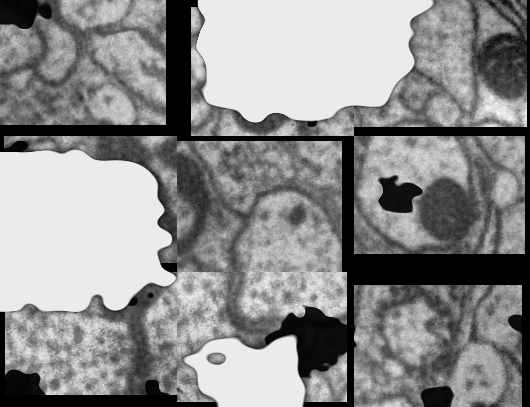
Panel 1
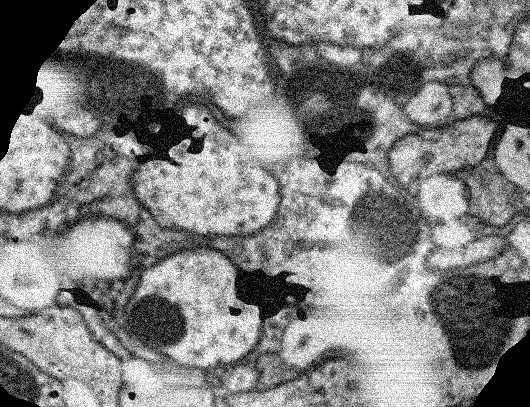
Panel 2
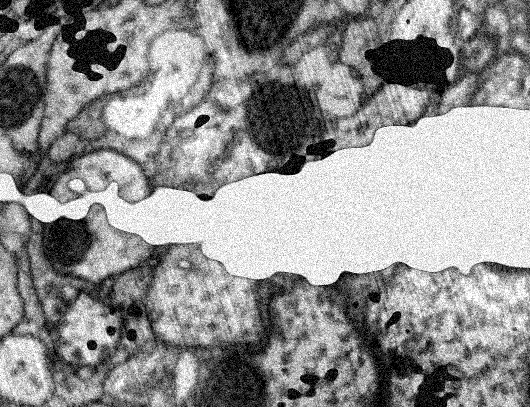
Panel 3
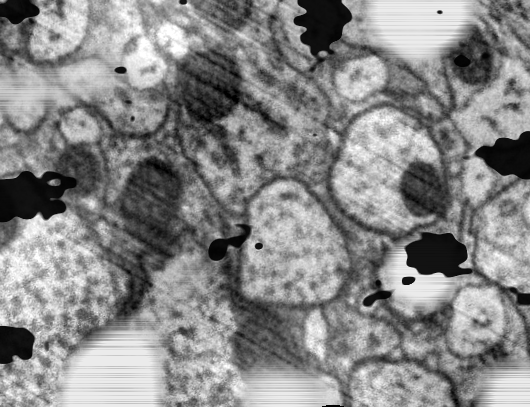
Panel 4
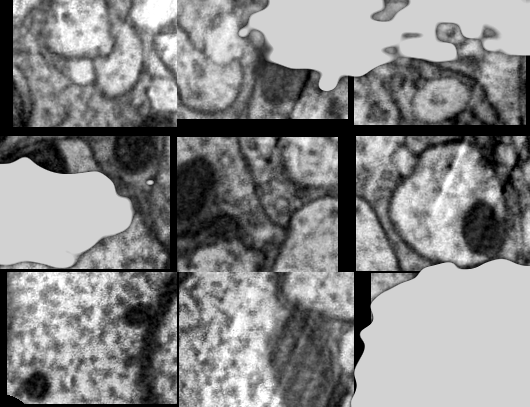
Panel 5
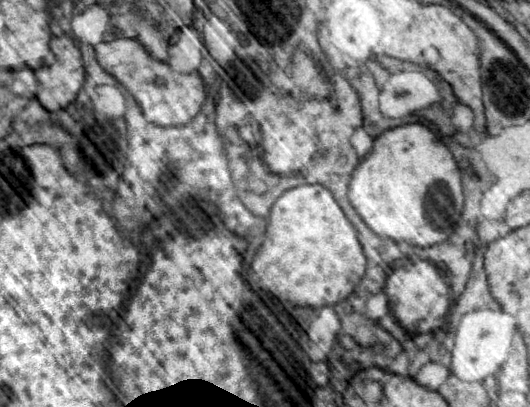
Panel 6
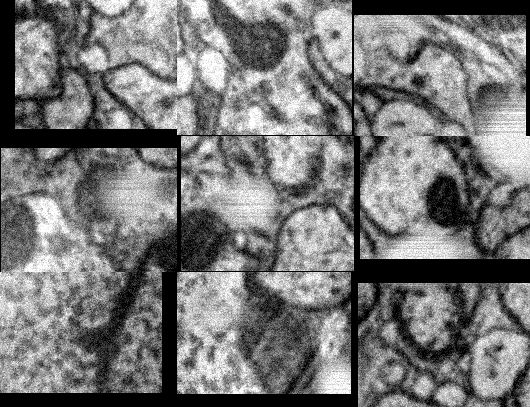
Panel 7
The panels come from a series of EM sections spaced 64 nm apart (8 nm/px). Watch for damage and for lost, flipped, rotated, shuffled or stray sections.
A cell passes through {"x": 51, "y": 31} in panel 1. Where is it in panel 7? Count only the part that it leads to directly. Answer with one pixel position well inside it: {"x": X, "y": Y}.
{"x": 66, "y": 117}

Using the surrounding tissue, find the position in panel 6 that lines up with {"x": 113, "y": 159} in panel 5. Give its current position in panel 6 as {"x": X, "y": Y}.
{"x": 79, "y": 162}

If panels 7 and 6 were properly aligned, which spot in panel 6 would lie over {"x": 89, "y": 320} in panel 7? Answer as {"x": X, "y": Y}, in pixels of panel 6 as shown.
{"x": 96, "y": 302}

